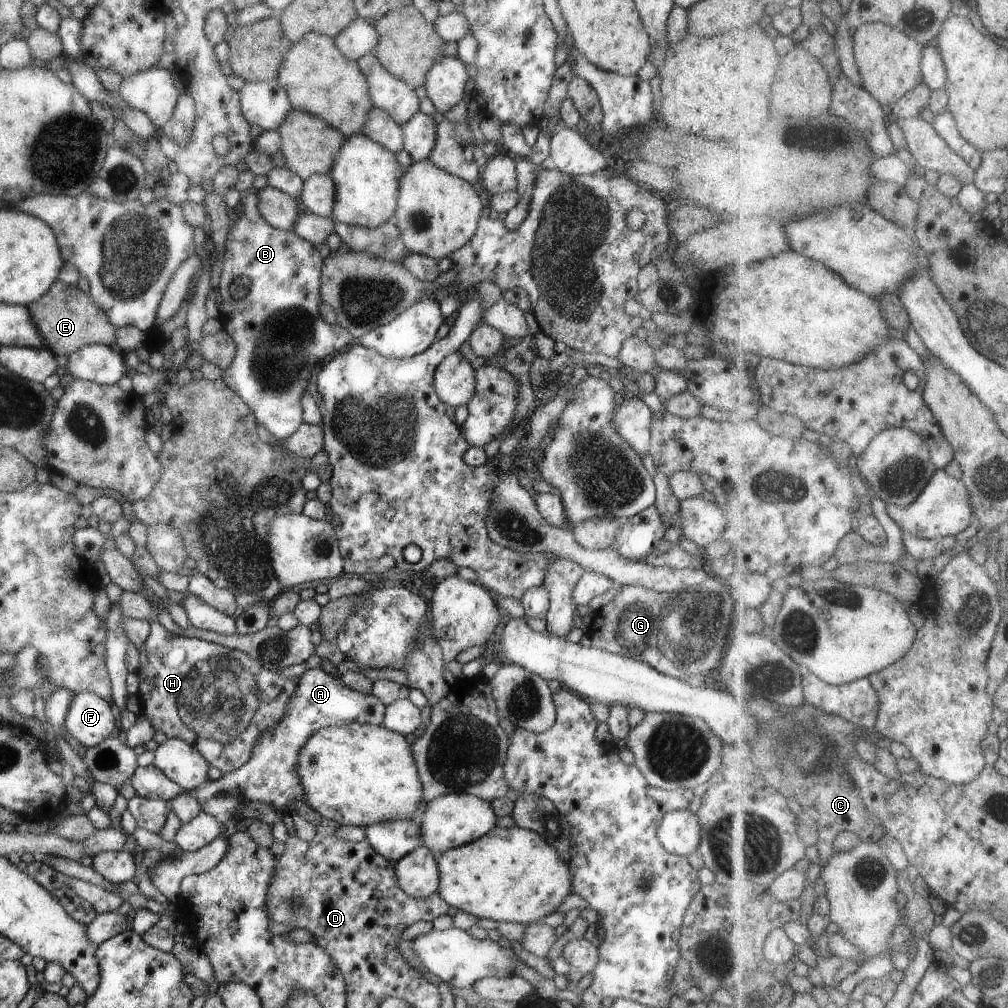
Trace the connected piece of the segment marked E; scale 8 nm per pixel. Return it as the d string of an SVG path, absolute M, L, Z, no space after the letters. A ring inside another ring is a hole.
M56 279L50 290L27 305L30 318L40 332L46 346L56 356L66 355L90 344L114 346L116 342L116 326L108 320L108 316L96 306L90 293L78 290L76 285L68 285Z

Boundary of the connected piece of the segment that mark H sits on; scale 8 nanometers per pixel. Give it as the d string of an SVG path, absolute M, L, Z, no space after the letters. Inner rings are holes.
M152 620L149 623L150 636L148 636L148 640L144 642L144 646L138 648L140 667L136 673L139 678L139 690L136 694L141 701L142 714L150 718L150 722L152 722L152 726L154 726L157 732L163 732L168 739L180 738L184 740L184 742L188 742L194 750L197 750L204 756L206 762L208 762L210 766L218 768L223 774L238 770L238 768L244 766L244 764L248 762L249 758L252 758L252 748L256 746L256 742L260 740L260 734L264 734L266 730L276 728L276 726L282 722L284 714L286 714L286 708L288 708L288 702L290 702L292 694L296 692L294 680L284 678L284 676L276 674L276 671L264 668L264 665L259 660L250 658L248 654L240 652L240 650L230 649L228 646L201 640L201 638L175 636L158 623L158 620Z

